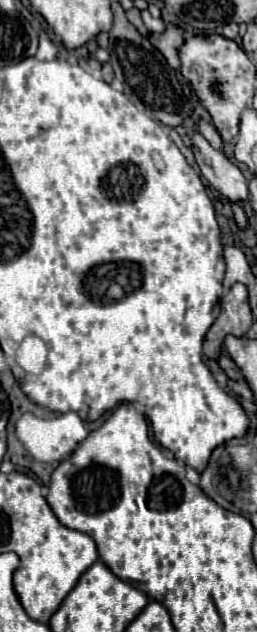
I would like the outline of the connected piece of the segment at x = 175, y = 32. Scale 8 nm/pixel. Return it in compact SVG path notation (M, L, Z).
M167 28L165 34L151 34L149 42L165 56L167 64L177 70L179 68L179 56L177 56L177 48L181 46L181 42L185 42L185 34L179 28Z

